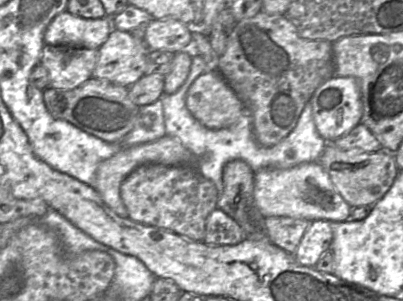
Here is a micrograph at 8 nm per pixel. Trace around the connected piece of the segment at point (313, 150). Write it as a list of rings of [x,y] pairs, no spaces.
[[[192,57],[190,72],[183,85],[173,94],[160,97],[163,105],[163,116],[166,134],[178,139],[195,157],[195,166],[201,174],[213,182],[218,191],[217,208],[227,213],[228,207],[223,195],[223,168],[232,160],[243,160],[254,173],[262,169],[290,169],[295,166],[318,162],[327,142],[318,133],[312,113],[310,101],[305,104],[297,125],[282,141],[272,147],[264,147],[257,143],[253,133],[253,117],[249,109],[244,107],[240,118],[231,126],[213,130],[203,126],[190,113],[186,105],[186,95],[191,84],[205,71],[207,64],[204,59]]]

